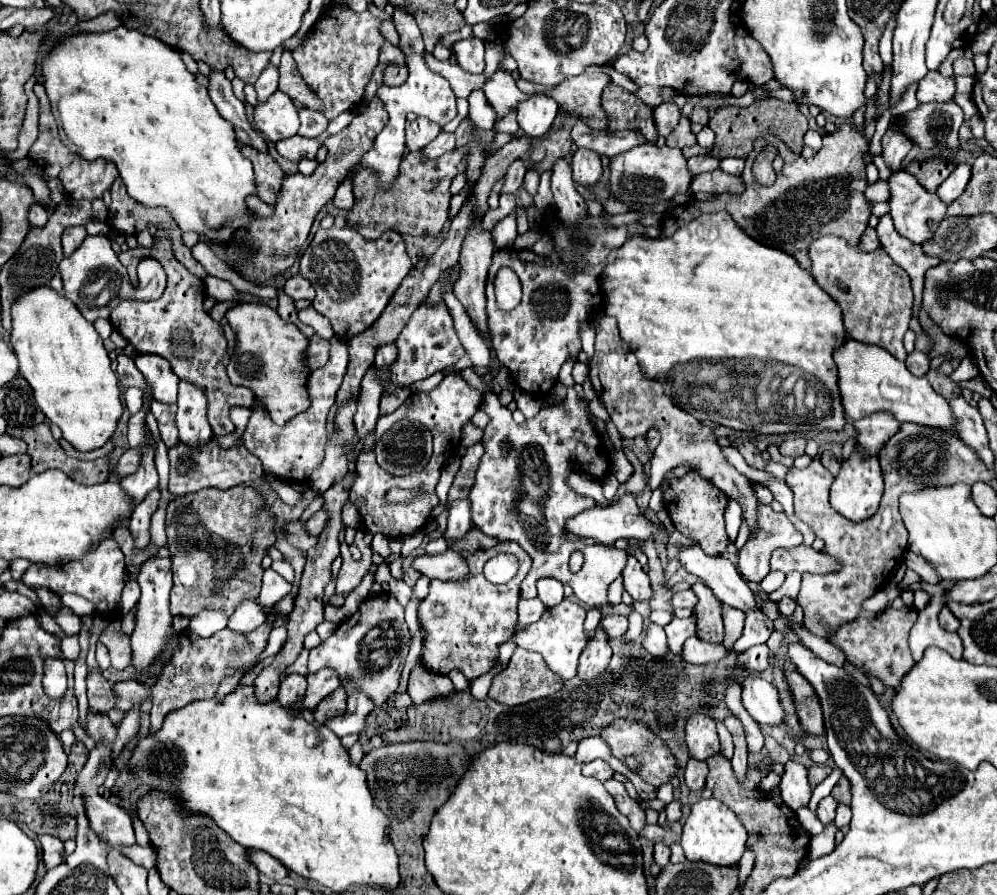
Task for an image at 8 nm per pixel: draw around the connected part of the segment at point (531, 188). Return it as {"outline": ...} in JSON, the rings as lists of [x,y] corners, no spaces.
{"outline":[[[529,168],[525,174],[523,181],[523,186],[525,190],[532,196],[535,196],[539,187],[539,174],[535,168]]]}

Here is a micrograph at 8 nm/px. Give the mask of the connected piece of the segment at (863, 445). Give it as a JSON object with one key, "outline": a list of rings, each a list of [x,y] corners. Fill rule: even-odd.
{"outline":[[[873,412],[861,420],[855,420],[853,428],[857,430],[857,448],[865,458],[879,456],[889,438],[899,432],[899,426],[901,422],[897,422],[891,412]]]}

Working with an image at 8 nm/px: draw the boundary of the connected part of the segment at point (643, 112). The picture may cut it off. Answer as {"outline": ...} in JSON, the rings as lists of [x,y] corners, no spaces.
{"outline":[[[611,82],[603,90],[601,104],[609,116],[609,130],[637,130],[649,144],[657,142],[653,108],[641,104],[637,96]]]}

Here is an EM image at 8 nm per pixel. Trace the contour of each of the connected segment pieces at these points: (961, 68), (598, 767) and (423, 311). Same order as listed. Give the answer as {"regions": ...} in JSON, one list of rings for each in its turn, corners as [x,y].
{"regions":[[[[957,58],[953,62],[953,74],[955,76],[973,76],[975,74],[973,60],[969,60],[969,58]]],[[[593,760],[589,764],[583,764],[583,774],[591,776],[591,778],[595,778],[599,782],[607,782],[609,778],[613,778],[611,766],[607,762],[603,762],[603,760]]],[[[425,298],[419,304],[419,308],[413,312],[409,324],[397,336],[395,344],[399,348],[399,356],[397,356],[397,360],[389,368],[389,378],[379,368],[375,370],[377,372],[377,378],[379,378],[379,382],[383,386],[385,384],[411,386],[413,382],[425,380],[431,374],[441,372],[447,366],[457,364],[463,358],[463,354],[465,354],[465,350],[461,346],[461,340],[457,338],[457,332],[453,328],[453,318],[451,318],[451,314],[449,314],[449,310],[447,310],[447,306],[445,306],[443,300],[431,304],[429,298]]]]}

